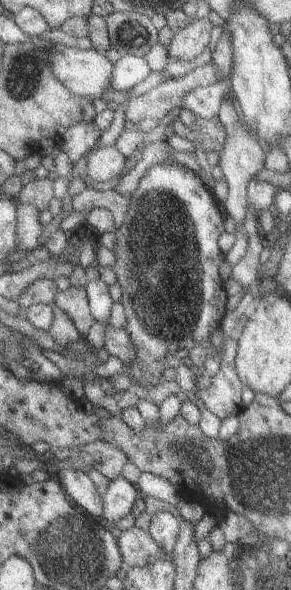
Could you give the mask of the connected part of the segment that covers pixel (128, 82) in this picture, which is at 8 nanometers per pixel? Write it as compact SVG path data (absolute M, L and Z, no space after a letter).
M132 54L121 55L112 65L108 87L114 91L128 91L146 78L150 69L143 57Z

